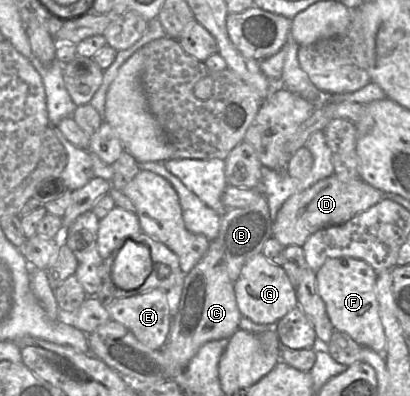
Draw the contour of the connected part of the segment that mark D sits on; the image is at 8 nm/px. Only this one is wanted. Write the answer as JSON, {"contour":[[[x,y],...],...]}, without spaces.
{"contour":[[[333,174],[292,195],[283,203],[272,223],[271,238],[275,238],[284,247],[290,245],[302,247],[316,231],[330,225],[344,224],[379,201],[387,199],[388,195],[361,178],[343,182]]]}

